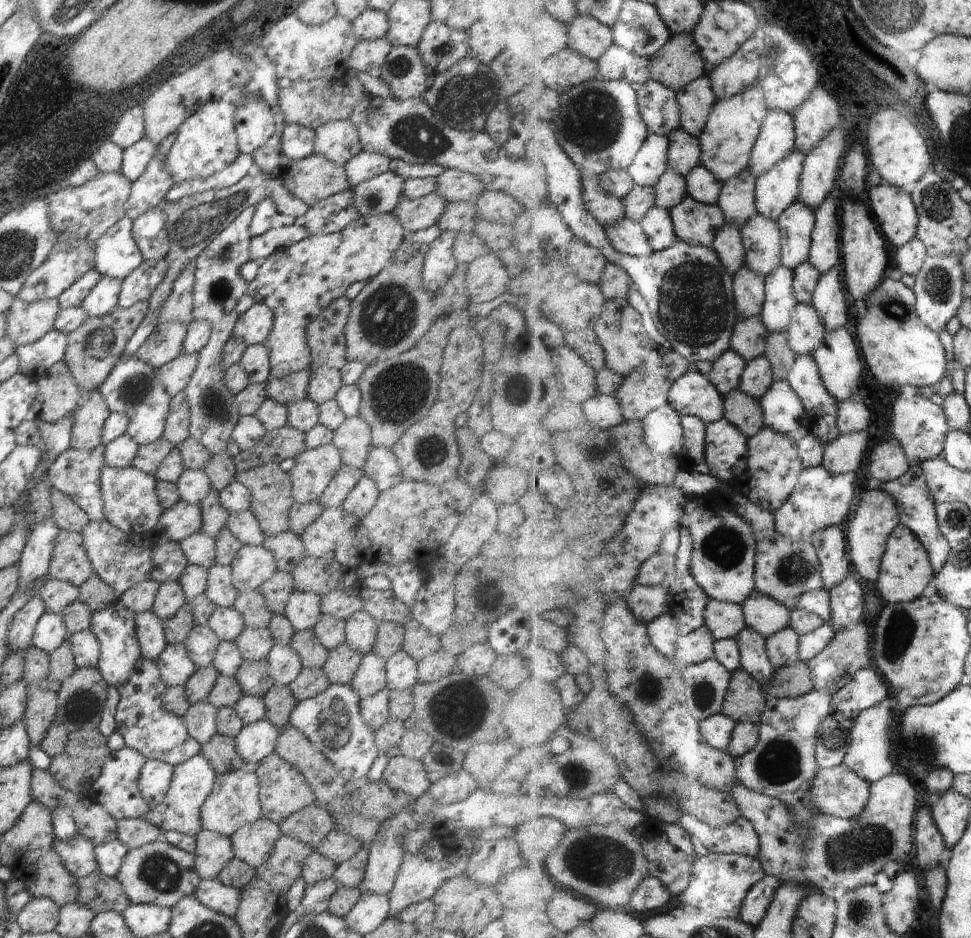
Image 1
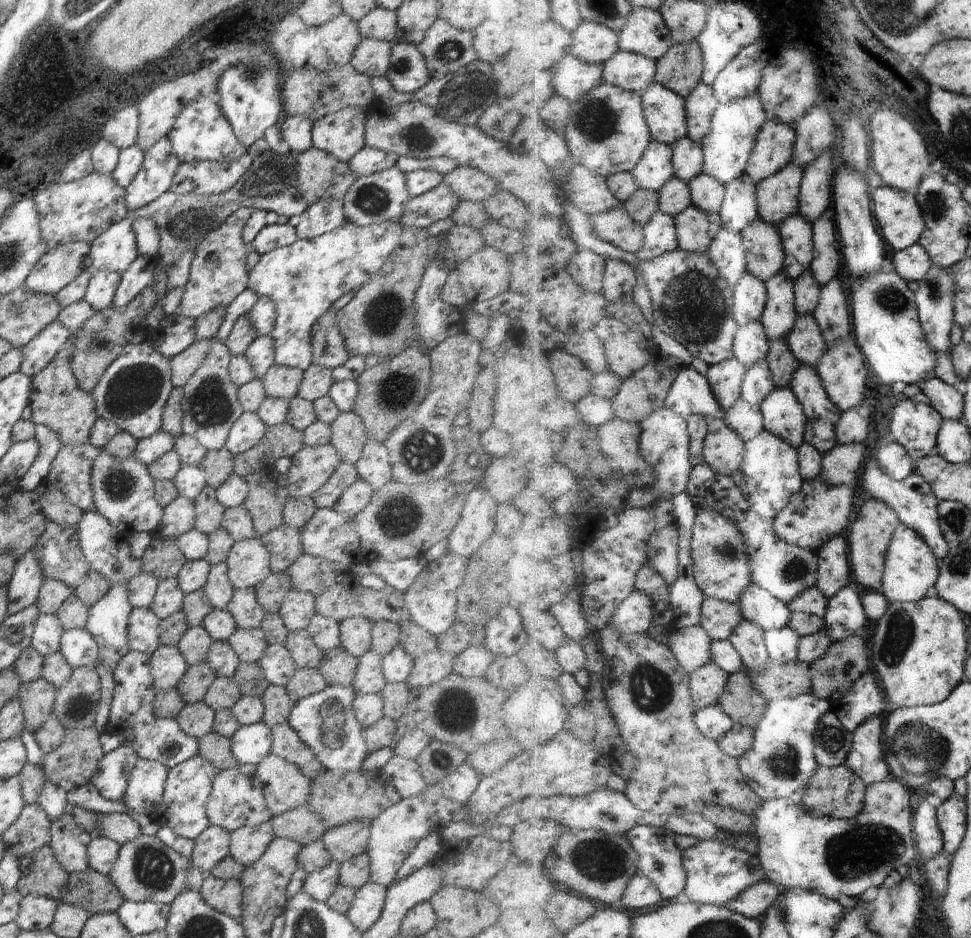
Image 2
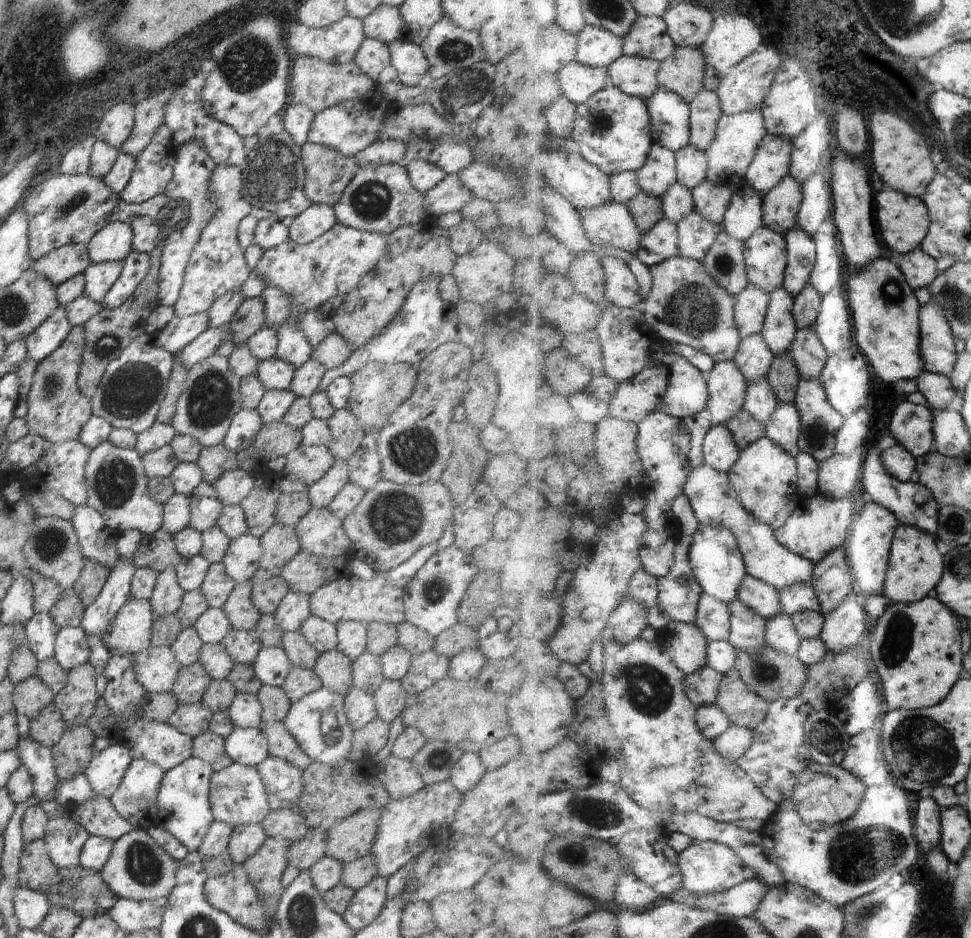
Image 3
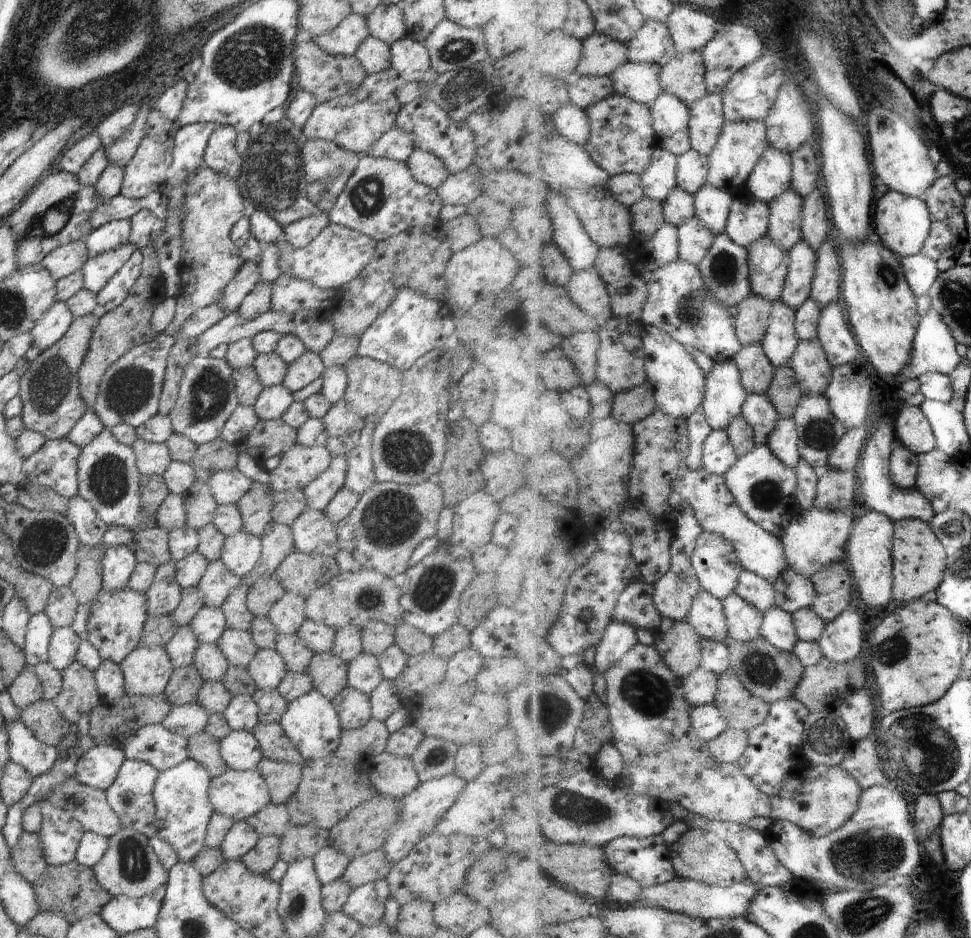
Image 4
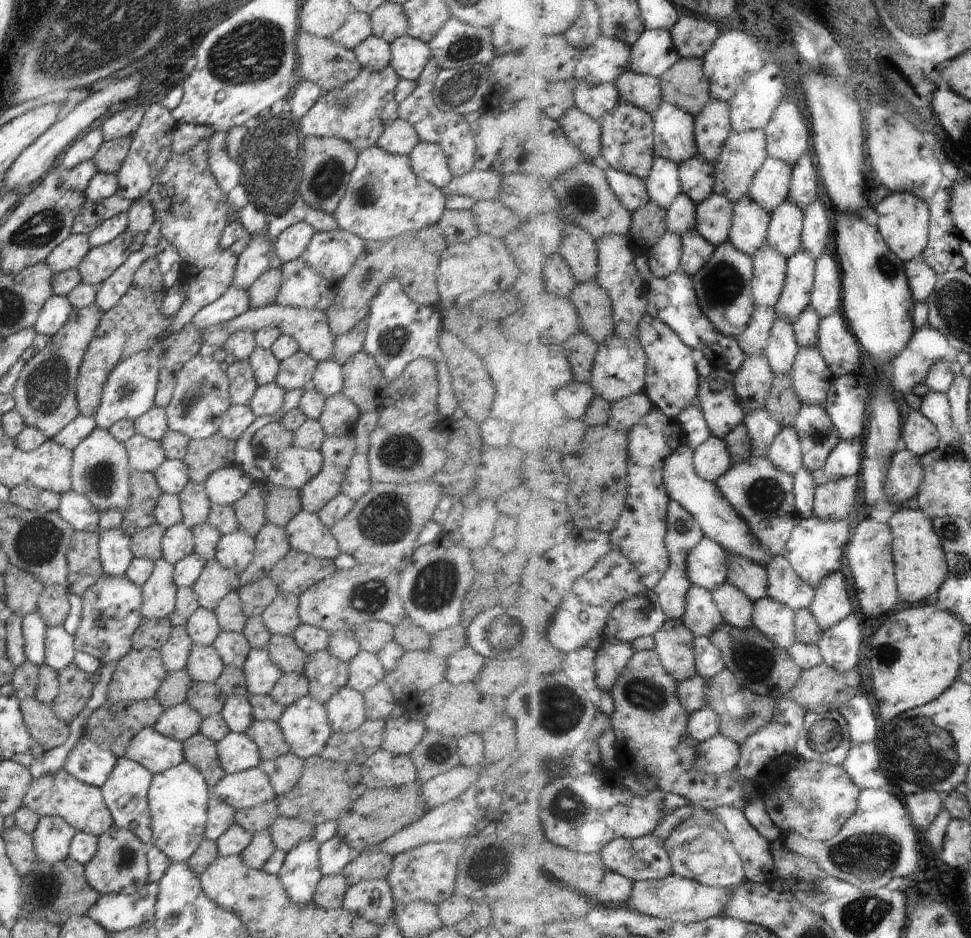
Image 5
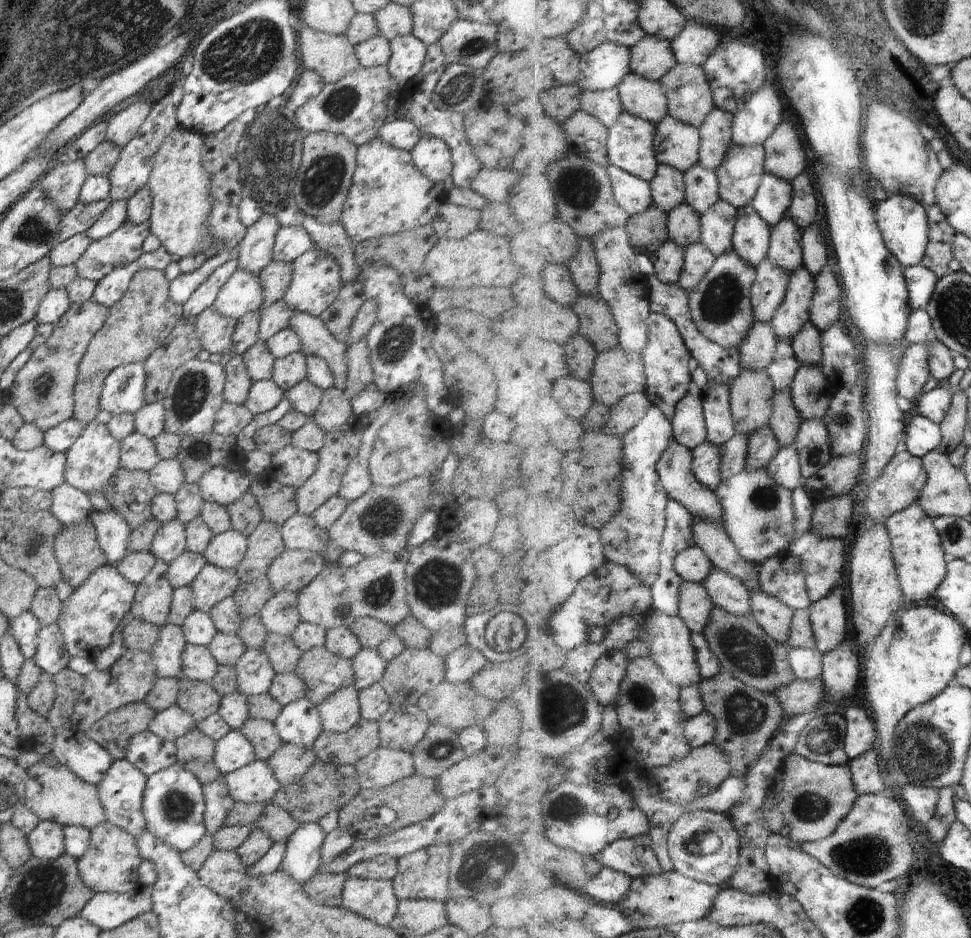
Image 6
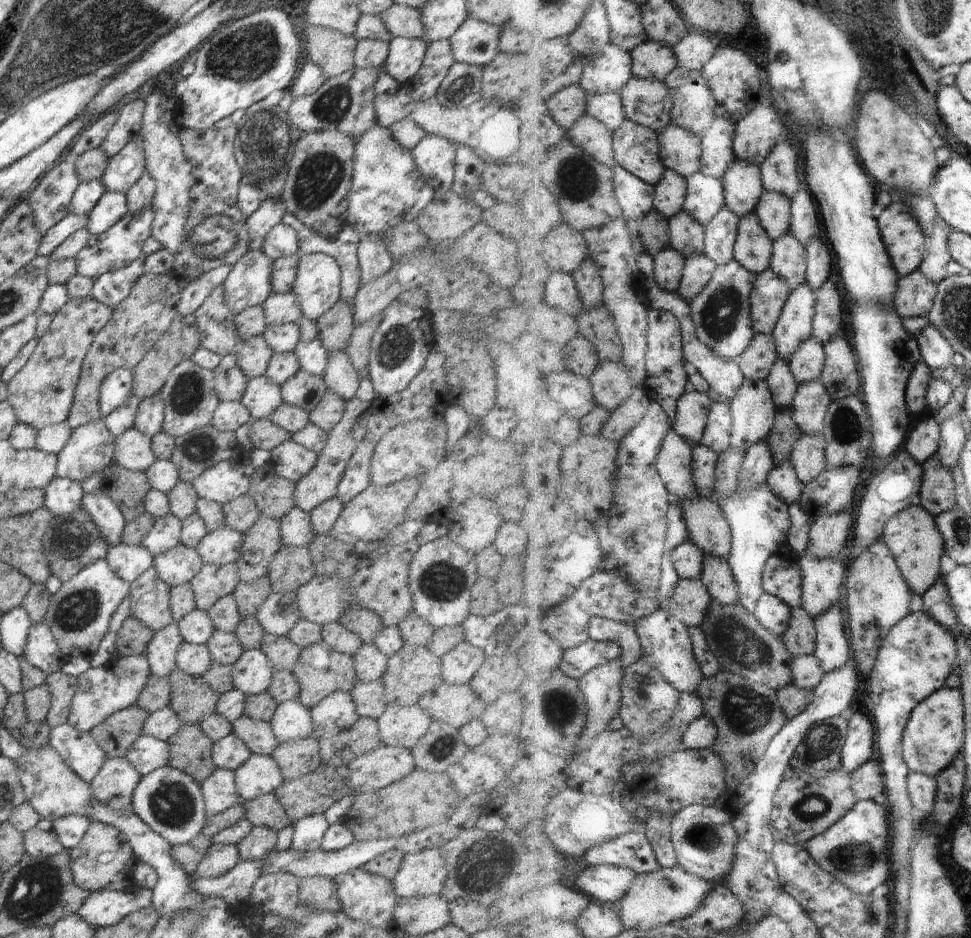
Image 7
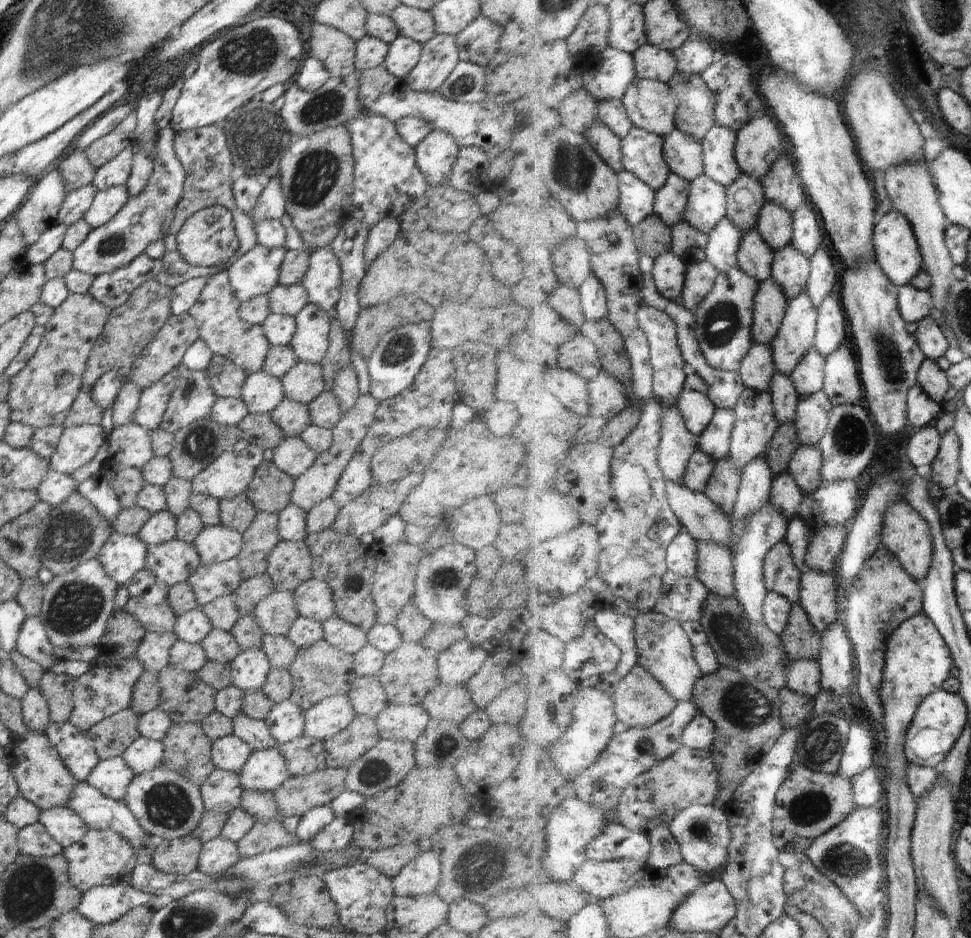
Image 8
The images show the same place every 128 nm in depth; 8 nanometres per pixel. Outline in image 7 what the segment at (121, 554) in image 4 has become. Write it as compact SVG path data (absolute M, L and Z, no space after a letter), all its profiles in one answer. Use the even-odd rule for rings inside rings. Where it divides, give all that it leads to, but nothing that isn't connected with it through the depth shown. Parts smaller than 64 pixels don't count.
M102 489L94 492L94 494L84 494L82 505L107 546L116 546L116 544L122 543L122 530L127 523L118 510L117 504L114 504L102 492Z

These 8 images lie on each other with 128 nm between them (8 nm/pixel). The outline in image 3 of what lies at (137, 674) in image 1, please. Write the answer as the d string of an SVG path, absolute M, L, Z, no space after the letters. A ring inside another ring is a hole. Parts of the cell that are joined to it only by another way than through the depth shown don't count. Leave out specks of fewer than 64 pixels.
M132 655L110 657L103 668L102 674L107 681L101 701L108 708L113 708L113 712L118 718L128 721L124 732L120 736L122 736L124 746L128 746L127 749L130 751L133 759L146 759L161 766L164 771L167 771L176 765L182 764L187 758L191 757L192 738L187 734L178 732L176 728L168 723L149 721L141 716L140 702L142 699L146 699L146 694L148 693L141 684L135 681Z

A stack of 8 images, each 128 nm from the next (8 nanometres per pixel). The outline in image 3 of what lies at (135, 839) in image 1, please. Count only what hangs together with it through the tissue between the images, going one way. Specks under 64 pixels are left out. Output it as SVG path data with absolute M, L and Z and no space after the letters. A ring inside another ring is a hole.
M96 795L79 805L68 804L68 808L76 812L80 824L84 825L90 835L104 837L114 842L133 829L104 796Z

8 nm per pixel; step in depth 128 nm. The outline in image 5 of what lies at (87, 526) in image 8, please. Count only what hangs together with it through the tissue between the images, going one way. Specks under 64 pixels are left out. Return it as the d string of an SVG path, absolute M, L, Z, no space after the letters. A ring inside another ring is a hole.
M75 531L70 550L68 550L66 557L70 570L68 572L69 591L82 598L86 594L86 590L104 576L104 570L99 556L99 533Z

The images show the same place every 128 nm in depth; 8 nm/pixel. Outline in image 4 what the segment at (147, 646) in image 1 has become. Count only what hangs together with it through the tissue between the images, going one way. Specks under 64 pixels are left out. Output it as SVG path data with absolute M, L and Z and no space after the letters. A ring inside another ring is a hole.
M128 586L115 591L107 591L102 587L89 607L87 639L98 650L102 660L110 659L119 665L128 653L139 646L144 625L148 620L145 593L133 591Z

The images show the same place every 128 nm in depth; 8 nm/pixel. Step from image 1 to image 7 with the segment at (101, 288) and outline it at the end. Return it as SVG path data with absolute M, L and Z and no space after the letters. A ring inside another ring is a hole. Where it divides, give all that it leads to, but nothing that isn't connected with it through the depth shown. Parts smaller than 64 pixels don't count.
M151 206L142 208L140 212L128 212L124 218L120 218L112 228L100 235L91 236L86 245L76 254L75 264L77 275L85 278L96 279L102 274L119 270L132 264L142 254L144 242L151 237L151 227L154 221L154 212Z

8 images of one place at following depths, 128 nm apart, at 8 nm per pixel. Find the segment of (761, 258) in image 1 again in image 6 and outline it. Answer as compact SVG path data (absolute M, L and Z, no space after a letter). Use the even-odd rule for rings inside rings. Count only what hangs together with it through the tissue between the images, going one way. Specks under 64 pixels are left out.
M764 260L757 267L757 280L753 288L753 306L756 319L773 322L780 306L787 300L790 274L774 260Z

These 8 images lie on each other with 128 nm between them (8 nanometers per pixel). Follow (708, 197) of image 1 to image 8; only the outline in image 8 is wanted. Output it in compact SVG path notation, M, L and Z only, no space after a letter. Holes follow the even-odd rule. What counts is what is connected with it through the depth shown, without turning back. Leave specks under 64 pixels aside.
M722 220L720 228L716 226L712 232L712 244L708 245L707 258L710 258L720 272L730 272L740 266L738 252L742 248L744 234L734 226L732 220Z

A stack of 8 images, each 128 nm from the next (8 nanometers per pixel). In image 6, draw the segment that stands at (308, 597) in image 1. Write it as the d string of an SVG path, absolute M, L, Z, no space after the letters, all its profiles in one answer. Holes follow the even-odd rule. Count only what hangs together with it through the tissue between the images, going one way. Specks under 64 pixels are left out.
M278 592L270 598L258 616L267 633L291 637L301 624L297 593Z

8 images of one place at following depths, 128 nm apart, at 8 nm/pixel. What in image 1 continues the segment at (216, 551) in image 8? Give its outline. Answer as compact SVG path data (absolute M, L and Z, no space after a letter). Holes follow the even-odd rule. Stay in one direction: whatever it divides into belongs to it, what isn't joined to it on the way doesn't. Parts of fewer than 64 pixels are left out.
M242 545L236 560L230 564L232 582L240 593L257 588L276 572L277 564L264 545Z

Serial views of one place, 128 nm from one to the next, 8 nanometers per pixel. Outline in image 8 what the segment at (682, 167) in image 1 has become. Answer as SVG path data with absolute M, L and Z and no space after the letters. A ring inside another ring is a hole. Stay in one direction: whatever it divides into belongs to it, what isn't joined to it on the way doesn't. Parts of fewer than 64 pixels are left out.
M704 173L691 182L685 220L710 234L727 214L727 187Z

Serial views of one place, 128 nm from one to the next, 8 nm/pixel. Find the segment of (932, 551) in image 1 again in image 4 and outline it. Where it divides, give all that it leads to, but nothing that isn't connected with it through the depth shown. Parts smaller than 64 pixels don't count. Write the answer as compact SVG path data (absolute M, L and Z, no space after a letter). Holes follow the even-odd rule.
M896 418L880 419L877 422L878 430L874 430L870 439L870 444L863 454L863 460L858 470L862 477L862 487L865 500L870 504L870 510L878 511L888 515L893 521L918 519L926 521L928 524L938 515L935 505L922 491L916 488L904 489L895 483L890 476L890 460L895 452L896 445L899 444Z

